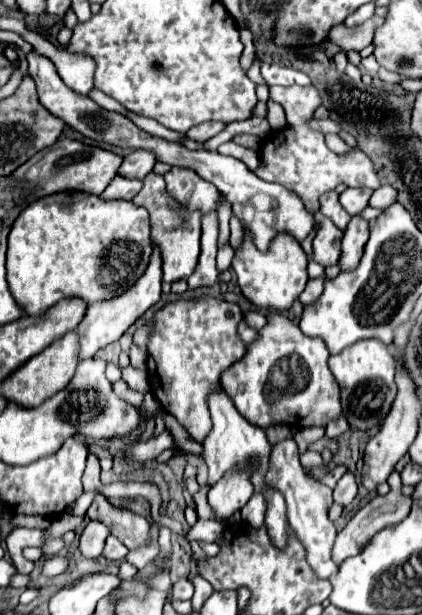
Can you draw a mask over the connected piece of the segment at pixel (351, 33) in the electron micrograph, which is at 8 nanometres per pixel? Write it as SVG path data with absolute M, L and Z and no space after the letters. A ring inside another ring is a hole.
M373 16L367 22L363 22L361 26L355 26L355 28L347 28L347 26L339 24L339 28L331 28L331 40L337 46L341 46L345 52L349 52L349 50L359 52L359 50L363 50L365 46L371 44L373 32L381 24L383 24L383 20L379 16Z

